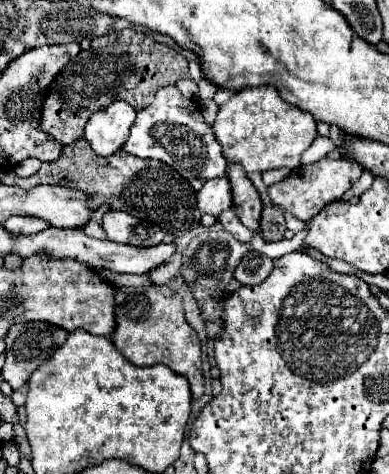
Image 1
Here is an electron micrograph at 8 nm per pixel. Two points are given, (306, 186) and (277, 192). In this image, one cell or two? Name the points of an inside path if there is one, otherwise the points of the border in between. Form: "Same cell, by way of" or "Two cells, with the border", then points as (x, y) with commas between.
Same cell, by way of (291, 196)

